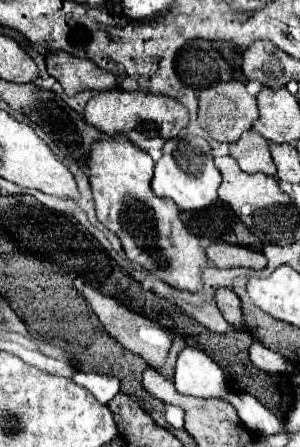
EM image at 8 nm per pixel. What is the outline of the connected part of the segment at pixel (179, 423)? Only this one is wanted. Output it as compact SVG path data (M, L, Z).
M167 406L167 408L165 408L165 416L167 416L167 422L169 422L173 428L183 428L183 410L181 410L181 408Z

